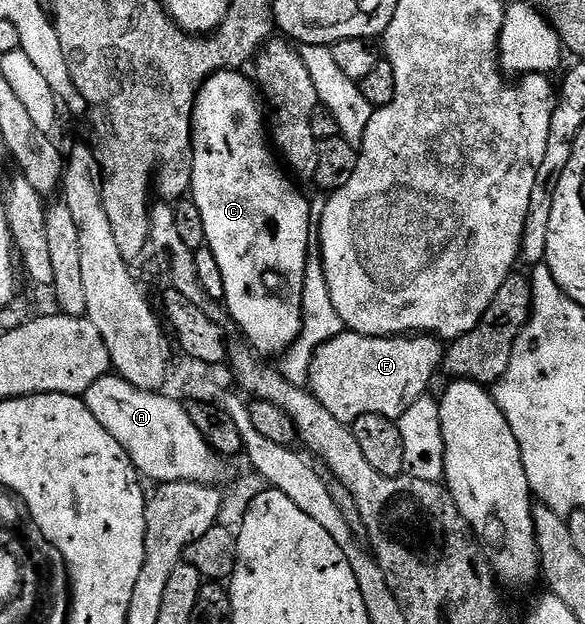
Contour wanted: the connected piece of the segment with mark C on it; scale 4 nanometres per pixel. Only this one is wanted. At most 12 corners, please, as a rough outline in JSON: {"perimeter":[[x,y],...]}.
{"perimeter":[[214,73],[190,200],[226,316],[264,358],[303,326],[311,201],[261,94]]}

